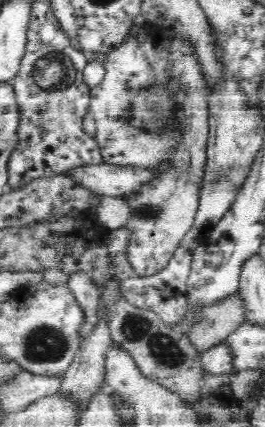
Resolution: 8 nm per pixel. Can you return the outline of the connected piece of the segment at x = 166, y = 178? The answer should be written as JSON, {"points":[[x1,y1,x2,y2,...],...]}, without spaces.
{"points":[[176,35,172,41,172,73,180,77,188,85,190,92,184,97,182,121,188,125,184,140,174,150,165,169,157,170,139,185,137,191,119,195,129,208,129,217,121,225,127,230,127,245,124,257,131,270,138,276,155,275,173,259,176,249,180,247,185,234,193,227,194,219,200,204,200,193,207,163,207,141,210,125,208,124,207,90,203,88,203,78,199,72,199,64,191,54,189,44]]}

